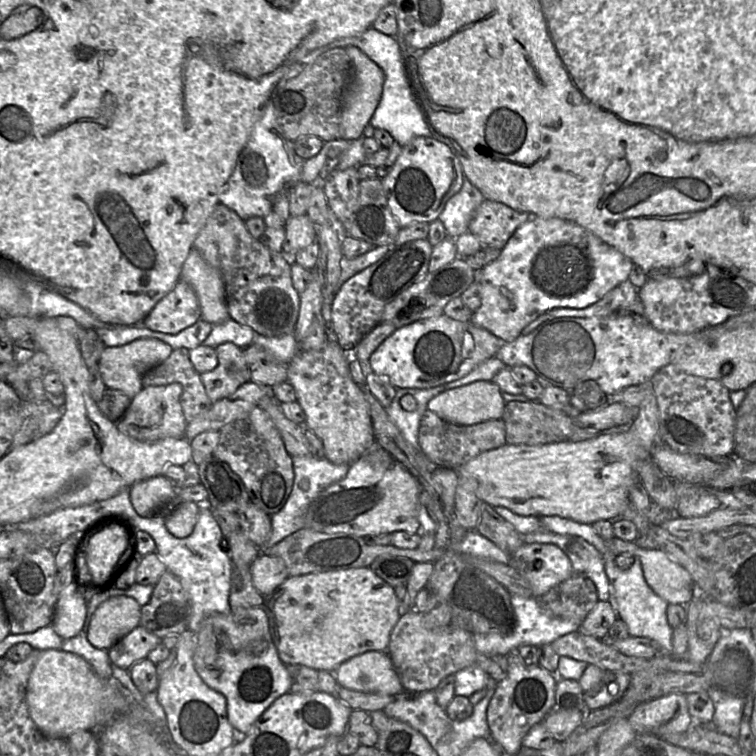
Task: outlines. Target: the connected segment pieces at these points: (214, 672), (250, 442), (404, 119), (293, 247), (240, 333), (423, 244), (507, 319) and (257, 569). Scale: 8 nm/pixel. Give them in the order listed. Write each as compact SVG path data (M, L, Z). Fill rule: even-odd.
M263 607L207 615L196 633L193 661L203 682L226 698L227 719L232 728L241 733L246 734L278 697L290 692L291 679L274 646ZM253 641L259 641L258 648Z
M254 407L245 417L223 426L213 456L227 463L241 478L250 502L269 516L280 511L287 502L294 483L292 456L287 452L282 437L269 415Z
M372 26L358 36L338 39L312 50L301 60L293 63L281 77L281 81L286 82L298 76L304 70L305 66L314 62L325 51L333 48L345 48L347 46L355 46L360 49L383 70L385 75L381 99L369 121L365 135L373 137L373 129L383 129L389 132L395 142L401 147L407 145L415 137L430 137L431 132L424 120L420 106L415 100L412 90L404 76L403 60L395 37L383 34L372 28Z
M308 215L290 216L285 224L282 253L292 259L300 250L317 241L317 226Z
M232 318L212 326L211 332L201 345L214 349L225 342L231 342L240 348L245 348L252 343L255 331L248 326L241 325Z
M418 239L401 245L393 244L374 264L342 283L333 299L330 335L347 353L380 323L385 306L427 273L433 246L427 239Z
M531 217L514 232L499 257L477 272L481 305L470 322L488 330L504 342L511 342L541 314L559 308L588 307L629 278L633 262L585 228L561 218Z
M260 553L250 566L250 572L254 587L263 596L270 595L289 577L283 559L266 553Z

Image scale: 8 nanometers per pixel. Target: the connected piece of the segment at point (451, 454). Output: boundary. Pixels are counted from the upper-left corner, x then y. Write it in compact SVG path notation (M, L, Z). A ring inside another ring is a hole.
M428 409L422 415L418 441L423 454L437 467L458 469L482 452L506 444L506 430L502 419L488 420L474 425L458 425L443 420Z

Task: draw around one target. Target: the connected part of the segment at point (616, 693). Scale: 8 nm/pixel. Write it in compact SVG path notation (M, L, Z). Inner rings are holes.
M605 670L601 681L584 693L586 711L604 708L617 702L626 692L630 679L629 673Z

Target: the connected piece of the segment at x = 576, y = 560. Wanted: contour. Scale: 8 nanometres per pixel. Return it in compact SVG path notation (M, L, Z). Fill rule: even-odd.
M538 531L523 536L524 543L550 543L558 546L569 557L574 572L589 577L595 584L600 601L608 601L611 586L605 571L604 559L591 543L579 536Z

